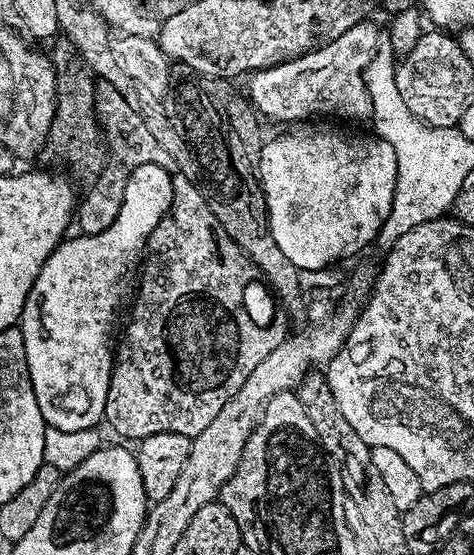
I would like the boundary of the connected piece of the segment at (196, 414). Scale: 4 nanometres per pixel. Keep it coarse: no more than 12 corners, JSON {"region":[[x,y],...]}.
{"region":[[127,99],[113,173],[155,163],[149,237],[103,421],[192,439],[290,322]]}

